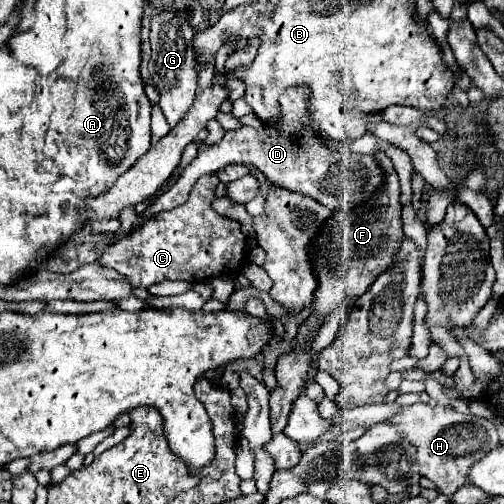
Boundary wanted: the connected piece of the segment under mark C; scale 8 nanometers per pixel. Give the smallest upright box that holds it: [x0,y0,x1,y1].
[96,175,246,289]

